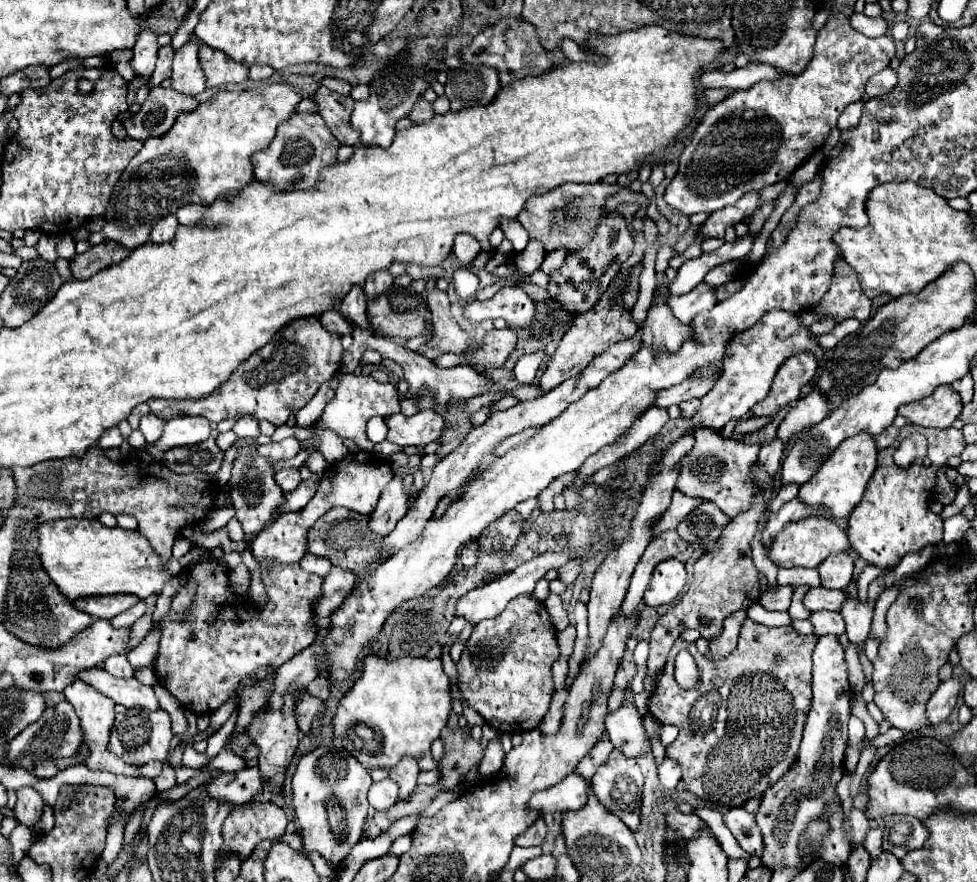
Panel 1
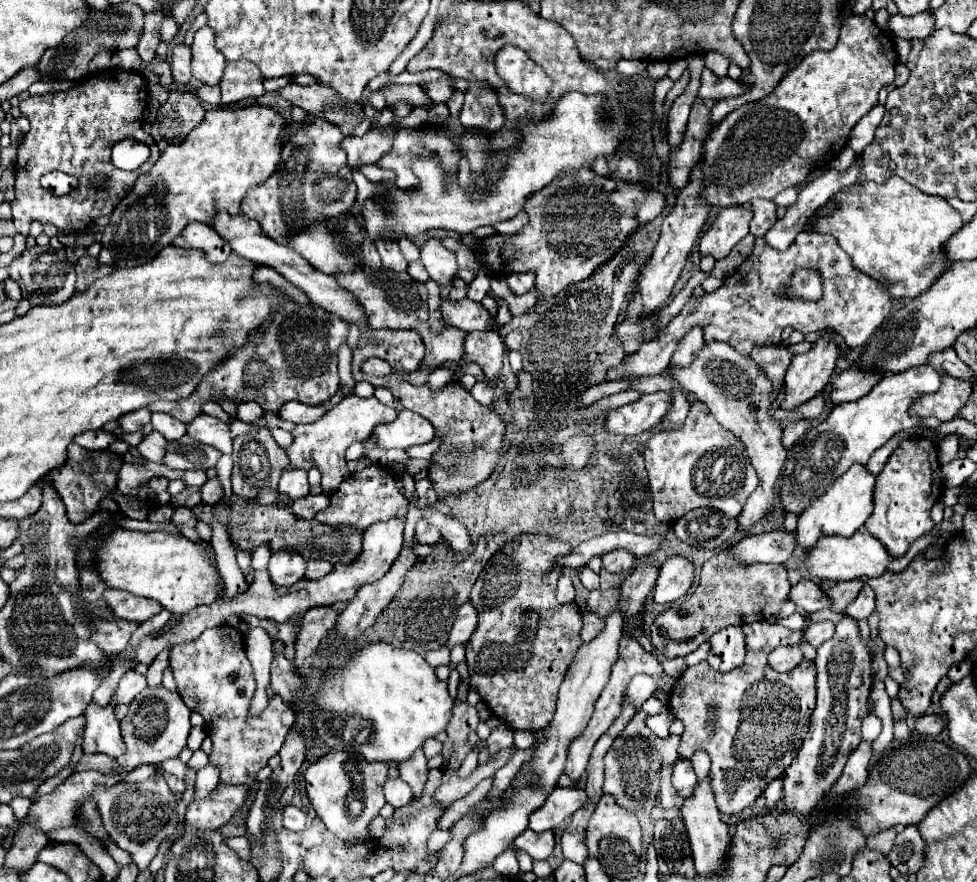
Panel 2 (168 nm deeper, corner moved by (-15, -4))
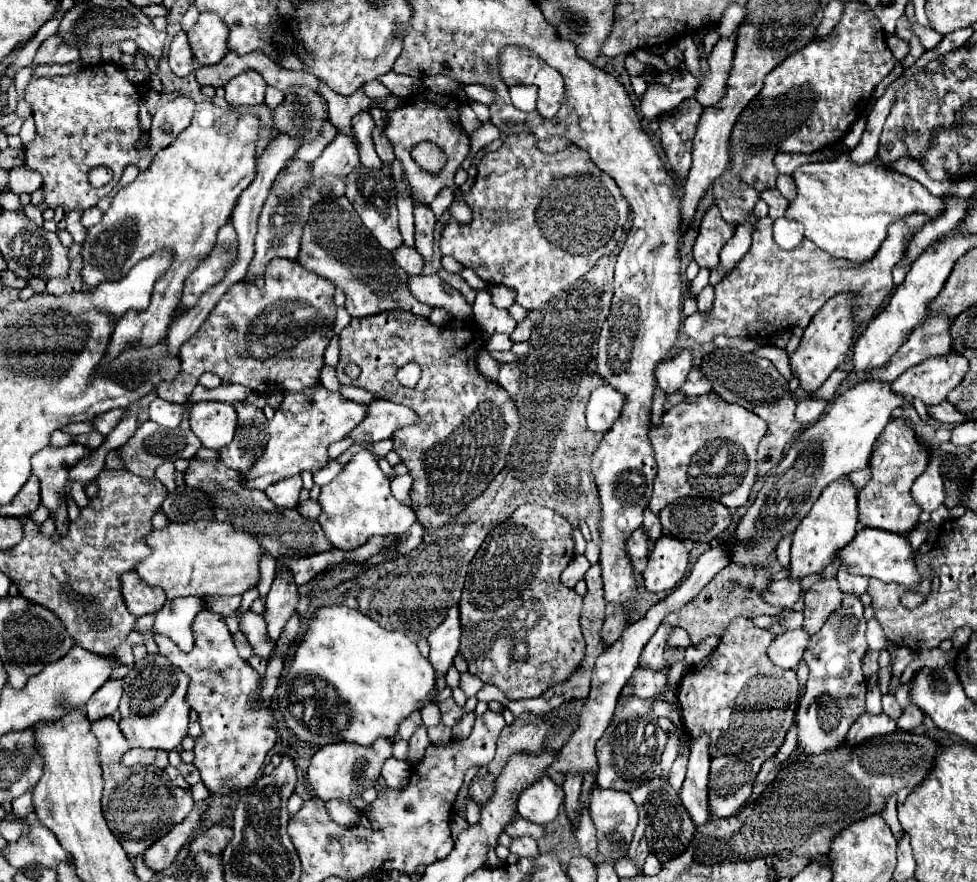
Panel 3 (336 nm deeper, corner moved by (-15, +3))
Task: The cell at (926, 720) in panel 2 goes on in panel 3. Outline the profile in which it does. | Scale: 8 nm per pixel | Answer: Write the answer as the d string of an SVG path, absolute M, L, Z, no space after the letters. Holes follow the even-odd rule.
M906 706L904 712L902 712L902 716L896 720L896 726L898 726L898 730L908 730L908 732L910 732L910 730L914 730L916 726L920 726L922 720L924 720L924 714L922 714L918 708Z

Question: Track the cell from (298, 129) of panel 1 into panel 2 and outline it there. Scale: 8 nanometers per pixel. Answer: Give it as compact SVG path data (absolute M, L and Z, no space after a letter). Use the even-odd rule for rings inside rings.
M314 119L288 143L284 143L282 161L268 181L252 187L242 199L242 213L256 219L264 233L278 243L286 243L294 233L308 227L316 219L338 215L348 211L356 199L356 185L352 181L352 169L340 151L340 129L324 119Z

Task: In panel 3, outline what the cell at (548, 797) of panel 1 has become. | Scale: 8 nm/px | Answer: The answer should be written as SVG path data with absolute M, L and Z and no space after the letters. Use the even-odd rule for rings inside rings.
M542 778L540 782L528 786L524 794L518 796L516 812L536 824L548 824L556 820L558 808L564 800L564 792L550 778Z

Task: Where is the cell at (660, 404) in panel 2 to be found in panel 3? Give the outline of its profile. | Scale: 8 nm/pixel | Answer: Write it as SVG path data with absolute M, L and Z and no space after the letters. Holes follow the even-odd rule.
M608 384L596 388L590 394L588 406L586 406L586 424L592 432L608 432L614 424L614 420L620 416L624 406L624 396L620 392L614 392Z

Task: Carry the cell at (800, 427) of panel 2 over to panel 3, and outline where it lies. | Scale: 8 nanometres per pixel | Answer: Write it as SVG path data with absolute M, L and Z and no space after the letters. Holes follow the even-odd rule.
M806 394L800 398L798 402L798 410L796 410L796 420L804 422L804 424L814 424L826 410L826 400L822 398L814 398L814 394Z

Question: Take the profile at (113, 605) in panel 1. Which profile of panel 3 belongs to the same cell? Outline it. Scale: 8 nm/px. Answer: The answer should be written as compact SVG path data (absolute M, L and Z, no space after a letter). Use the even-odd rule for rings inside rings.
M134 570L122 576L122 596L130 614L134 614L136 618L158 612L166 602L164 590L148 588L148 584L144 584L144 580L140 580L140 576L136 576Z

